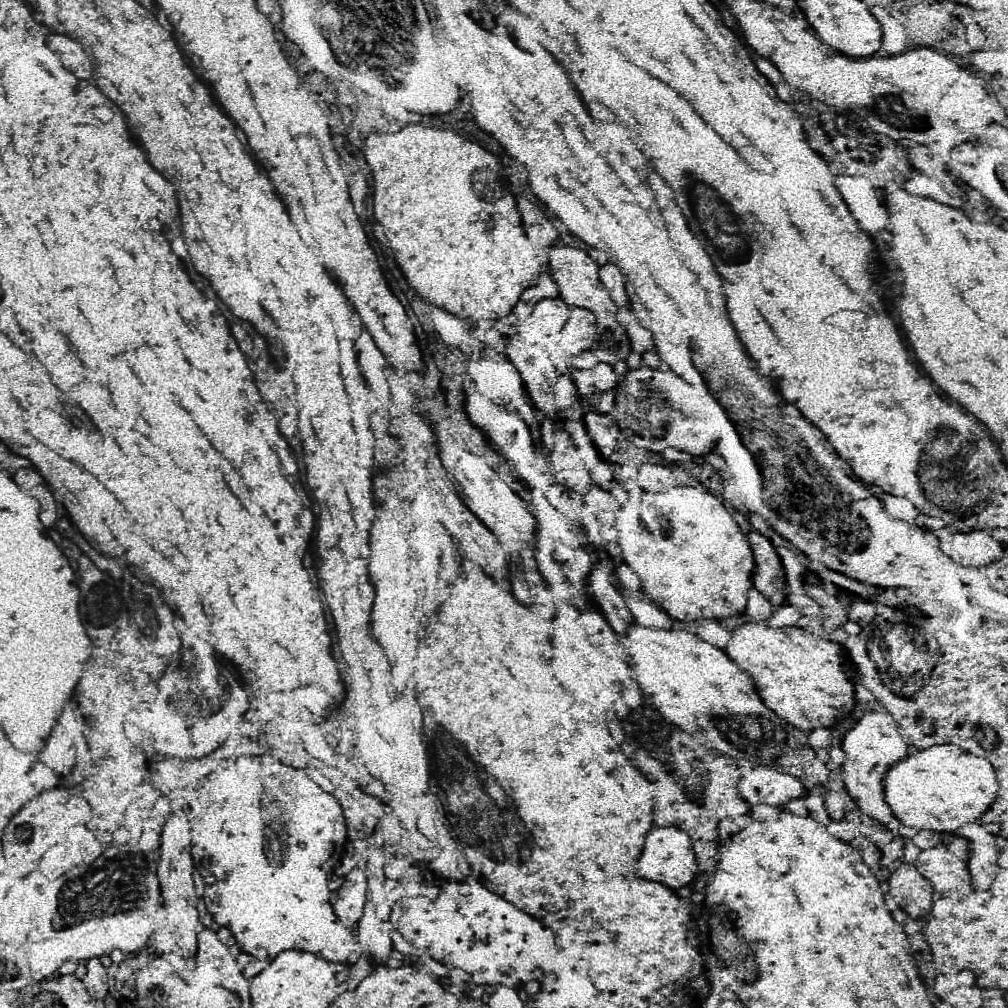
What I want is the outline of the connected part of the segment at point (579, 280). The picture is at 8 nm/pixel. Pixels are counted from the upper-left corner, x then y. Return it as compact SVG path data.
M552 245L550 247L550 255L548 255L548 269L554 277L554 283L560 291L560 297L566 305L578 305L578 307L586 307L596 315L596 343L592 345L592 351L596 355L598 361L604 363L614 363L618 359L626 359L630 353L630 341L626 335L626 329L616 321L616 303L610 299L606 287L602 285L600 277L598 277L598 265L582 251L576 247L568 247L568 245Z

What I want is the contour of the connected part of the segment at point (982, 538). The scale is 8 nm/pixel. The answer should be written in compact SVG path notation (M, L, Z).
M940 527L934 531L934 535L940 541L940 551L962 565L984 567L1002 557L998 541L988 531L982 529L970 533L956 533L954 529Z

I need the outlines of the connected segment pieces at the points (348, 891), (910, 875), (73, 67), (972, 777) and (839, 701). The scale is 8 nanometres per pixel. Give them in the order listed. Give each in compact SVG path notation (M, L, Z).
M354 869L346 875L340 891L338 901L334 903L334 911L344 927L352 929L362 915L362 905L366 899L366 877L360 869Z
M904 863L892 873L892 877L888 881L888 891L890 891L890 895L902 897L906 901L904 911L912 919L920 919L928 911L930 893L926 889L926 881L912 865Z
M48 33L46 35L48 43L64 55L64 65L66 69L70 69L78 79L88 81L90 79L90 63L86 53L82 51L82 45L78 45L76 39L72 39L70 35L64 33Z
M932 745L902 757L884 777L884 793L894 817L914 829L952 833L974 821L992 801L996 791L994 769L982 757L954 745Z
M746 623L730 631L730 639L724 647L724 653L750 675L758 699L770 711L774 711L776 717L780 717L796 729L810 730L816 725L831 727L836 719L846 716L854 706L853 685L850 681L852 667L846 663L840 645L830 637L820 637L796 625L774 627L764 623Z

